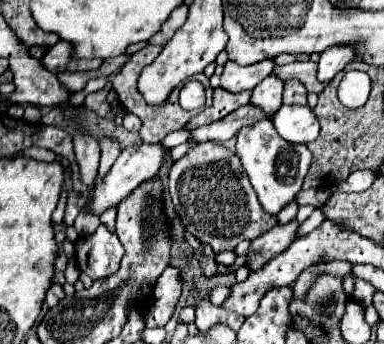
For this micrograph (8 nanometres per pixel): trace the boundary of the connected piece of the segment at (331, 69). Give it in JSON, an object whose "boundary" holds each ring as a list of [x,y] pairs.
{"boundary":[[[330,47],[328,51],[324,51],[324,55],[320,55],[318,81],[322,83],[332,81],[336,73],[340,73],[350,61],[354,61],[350,47]]]}

